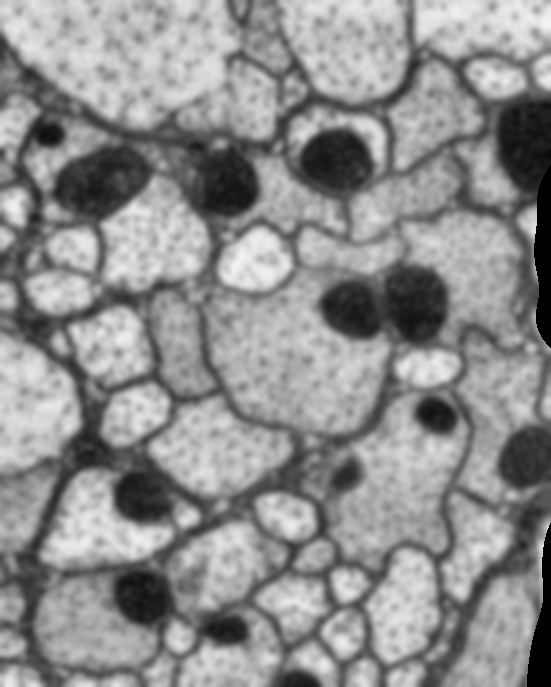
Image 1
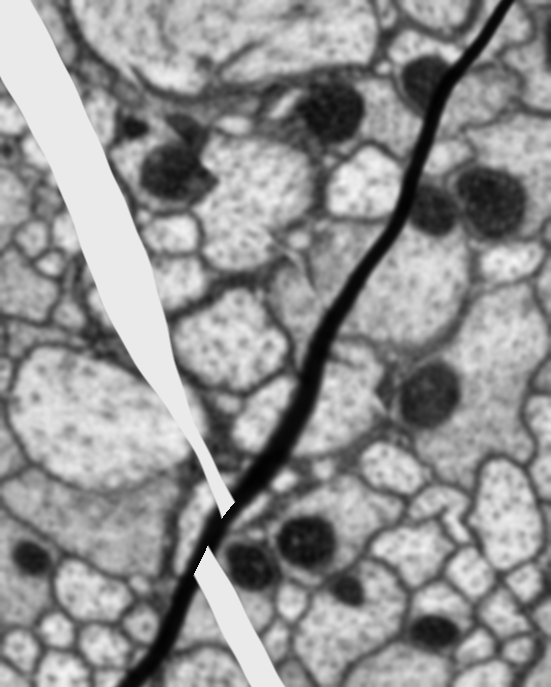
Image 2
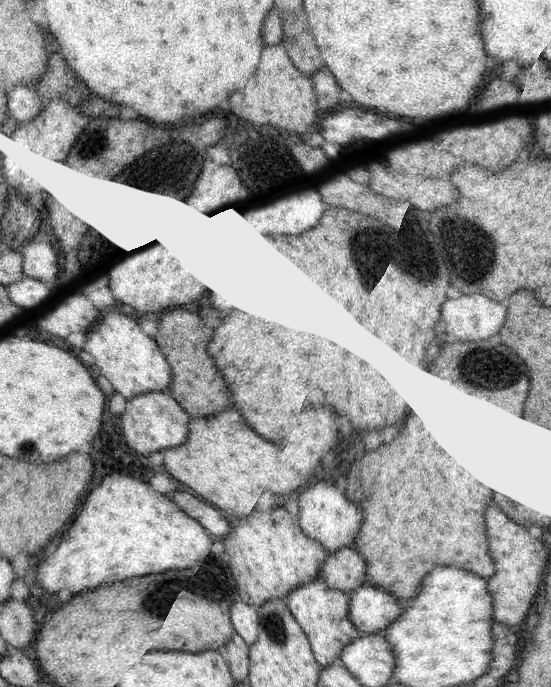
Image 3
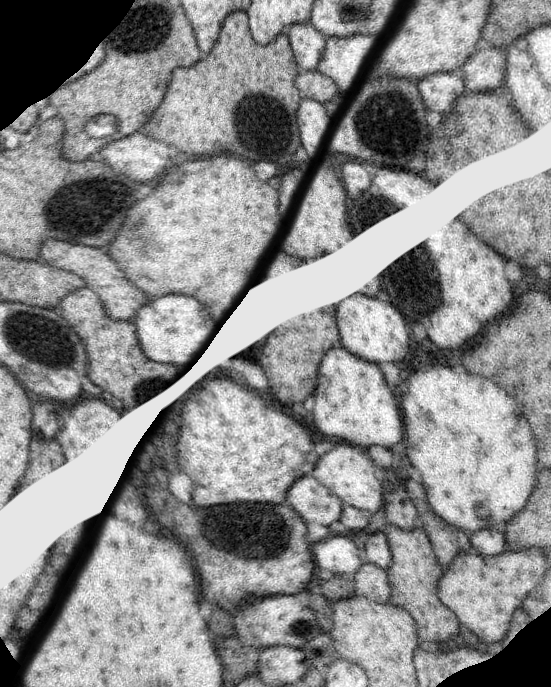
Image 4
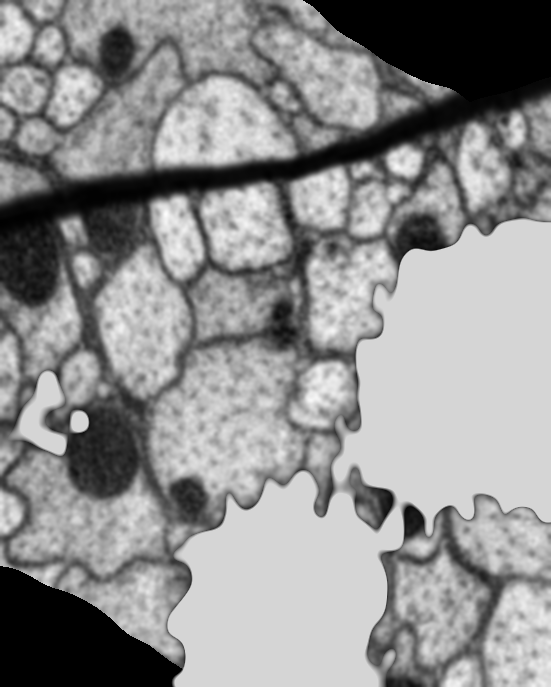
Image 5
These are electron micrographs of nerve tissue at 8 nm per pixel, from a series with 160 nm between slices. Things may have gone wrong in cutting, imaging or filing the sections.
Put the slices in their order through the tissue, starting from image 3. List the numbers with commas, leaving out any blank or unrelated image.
3, 1, 2, 4, 5

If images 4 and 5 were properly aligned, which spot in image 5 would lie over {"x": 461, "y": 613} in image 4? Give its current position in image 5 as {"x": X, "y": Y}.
{"x": 381, "y": 86}

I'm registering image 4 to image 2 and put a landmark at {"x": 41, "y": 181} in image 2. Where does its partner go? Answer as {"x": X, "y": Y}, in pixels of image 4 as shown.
{"x": 328, "y": 616}

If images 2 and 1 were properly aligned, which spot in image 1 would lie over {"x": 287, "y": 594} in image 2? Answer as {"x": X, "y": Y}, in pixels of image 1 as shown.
{"x": 188, "y": 628}

